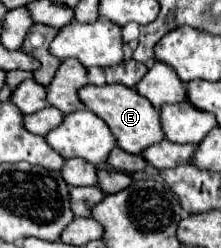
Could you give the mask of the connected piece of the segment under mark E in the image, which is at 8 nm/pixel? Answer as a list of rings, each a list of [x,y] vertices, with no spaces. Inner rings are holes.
[[[85,84],[79,90],[79,100],[109,126],[117,144],[131,144],[131,146],[119,146],[125,152],[141,154],[147,146],[163,140],[163,132],[159,128],[159,112],[151,106],[151,102],[147,98],[139,96],[135,92],[135,88],[131,90],[123,84],[103,84],[103,86]]]

